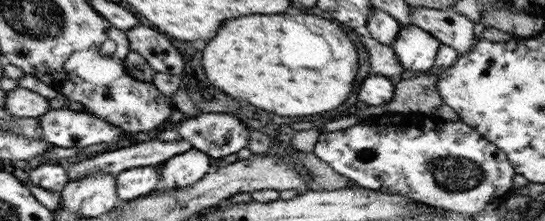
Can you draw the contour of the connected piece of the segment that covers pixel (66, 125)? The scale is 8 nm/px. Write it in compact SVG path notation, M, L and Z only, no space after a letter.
M66 107L47 110L43 115L37 118L38 132L42 135L48 144L59 148L77 148L82 149L89 145L99 145L99 143L111 143L117 137L121 139L123 135L131 135L132 133L124 133L122 129L109 125L106 121L89 115L79 110L69 110Z

